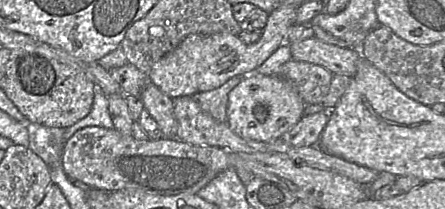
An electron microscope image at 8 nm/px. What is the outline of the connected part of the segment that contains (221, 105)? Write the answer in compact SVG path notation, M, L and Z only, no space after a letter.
M245 72L243 74L236 75L220 87L207 92L196 93L192 95L192 98L213 118L221 122L226 122L229 93L243 79L253 75L254 73L255 72Z

